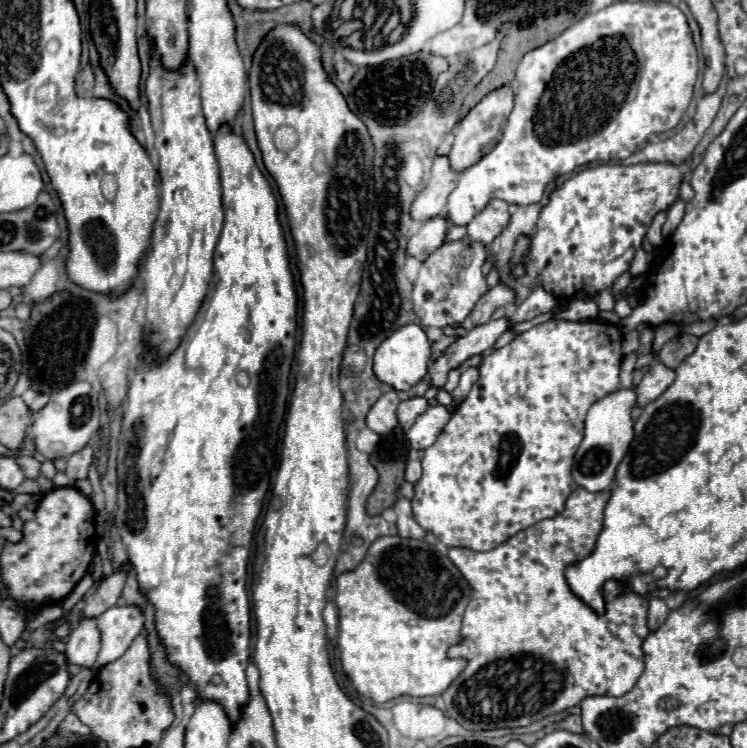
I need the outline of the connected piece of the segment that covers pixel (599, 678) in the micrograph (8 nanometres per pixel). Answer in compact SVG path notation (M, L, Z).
M576 488L566 500L562 514L514 534L488 552L476 552L466 546L446 546L446 554L472 586L472 598L462 620L462 644L448 650L452 658L466 658L468 666L442 694L450 718L458 720L464 728L492 730L528 726L572 708L588 696L622 696L634 688L644 670L644 650L640 644L650 632L648 600L628 590L622 580L608 580L604 586L606 612L598 614L580 600L564 580L564 568L576 564L576 560L584 560L584 556L592 552L608 496L610 490L588 492L586 488Z

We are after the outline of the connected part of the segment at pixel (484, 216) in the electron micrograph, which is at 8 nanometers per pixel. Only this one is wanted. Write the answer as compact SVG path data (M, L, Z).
M492 200L480 214L472 218L468 224L466 240L480 240L484 244L492 244L496 236L508 226L510 220L510 204L504 200Z

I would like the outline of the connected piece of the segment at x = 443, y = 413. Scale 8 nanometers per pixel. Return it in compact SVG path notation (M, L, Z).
M430 406L422 416L418 416L416 424L408 430L410 446L416 450L426 450L428 446L432 446L448 420L450 412L444 406Z

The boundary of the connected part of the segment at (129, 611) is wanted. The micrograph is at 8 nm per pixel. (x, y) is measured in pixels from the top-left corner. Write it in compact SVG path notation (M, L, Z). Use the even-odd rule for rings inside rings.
M114 606L98 616L98 628L102 632L102 648L94 664L96 672L128 650L144 628L144 612L140 606Z

